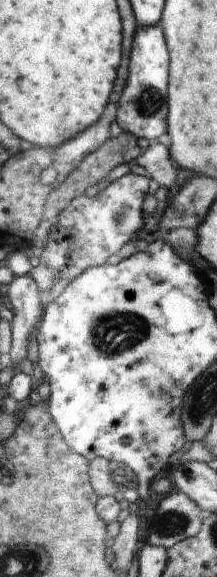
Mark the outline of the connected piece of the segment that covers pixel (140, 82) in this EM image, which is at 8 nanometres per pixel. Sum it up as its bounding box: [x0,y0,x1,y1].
[116,26,169,142]

